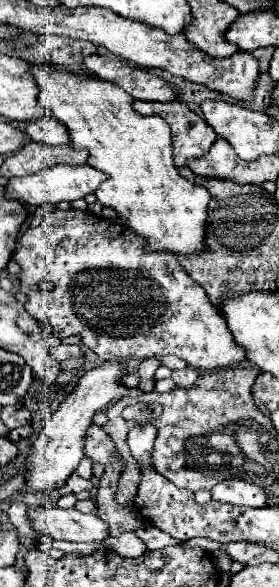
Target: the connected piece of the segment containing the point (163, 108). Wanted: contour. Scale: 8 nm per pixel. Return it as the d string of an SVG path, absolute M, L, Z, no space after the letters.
M181 101L151 103L151 113L163 117L173 133L173 163L183 167L189 157L203 157L217 135L213 129Z

